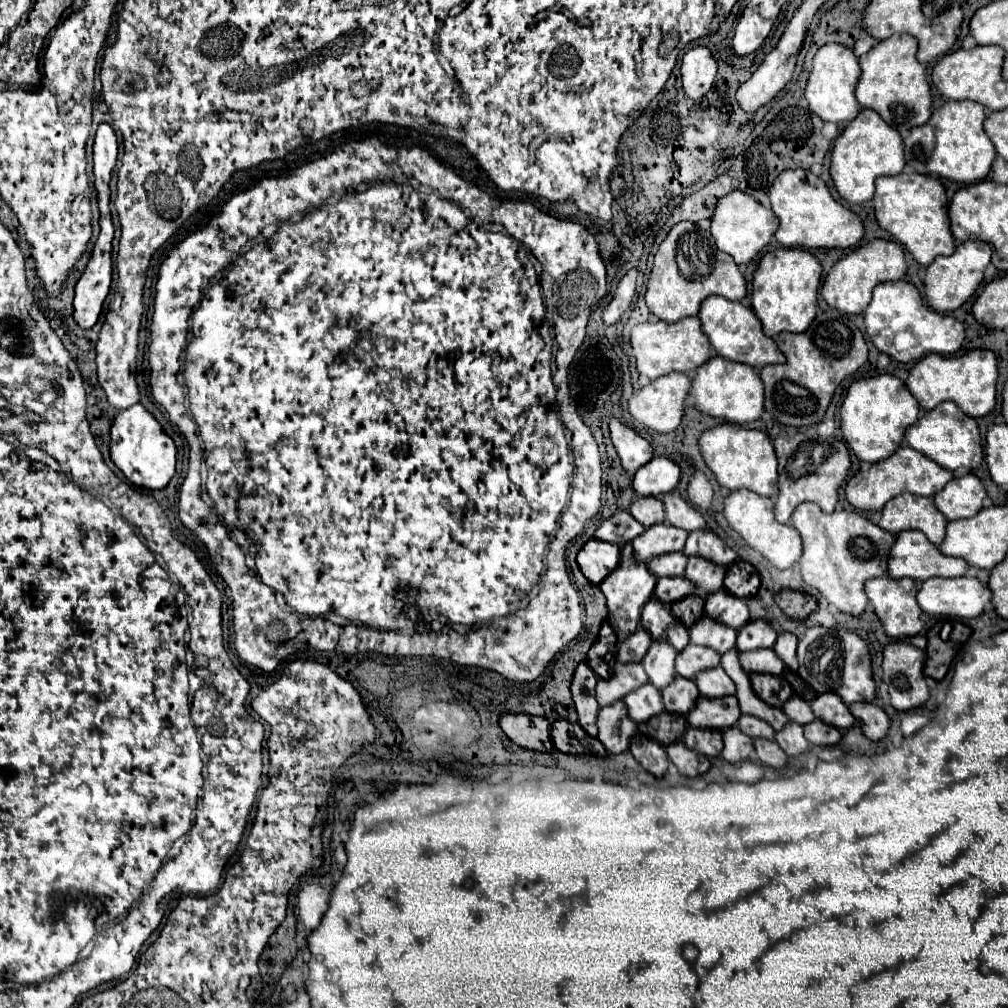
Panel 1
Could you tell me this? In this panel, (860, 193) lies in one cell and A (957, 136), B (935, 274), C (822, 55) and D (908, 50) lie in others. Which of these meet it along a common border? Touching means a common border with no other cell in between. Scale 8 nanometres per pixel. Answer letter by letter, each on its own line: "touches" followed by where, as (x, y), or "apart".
A: touches (903, 153)
B: apart
C: touches (853, 118)
D: touches (881, 117)

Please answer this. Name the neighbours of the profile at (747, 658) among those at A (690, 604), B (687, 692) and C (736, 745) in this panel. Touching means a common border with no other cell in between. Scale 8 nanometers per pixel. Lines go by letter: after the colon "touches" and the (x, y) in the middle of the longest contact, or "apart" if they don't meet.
A: apart
B: apart
C: apart

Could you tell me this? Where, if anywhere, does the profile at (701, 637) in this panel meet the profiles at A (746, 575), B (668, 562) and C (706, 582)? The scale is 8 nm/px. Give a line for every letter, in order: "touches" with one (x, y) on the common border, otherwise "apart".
A: apart
B: apart
C: apart

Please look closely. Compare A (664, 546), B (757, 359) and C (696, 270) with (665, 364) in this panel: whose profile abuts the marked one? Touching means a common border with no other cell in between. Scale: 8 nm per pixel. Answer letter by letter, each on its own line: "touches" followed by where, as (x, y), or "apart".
A: apart
B: touches (705, 334)
C: touches (674, 321)

